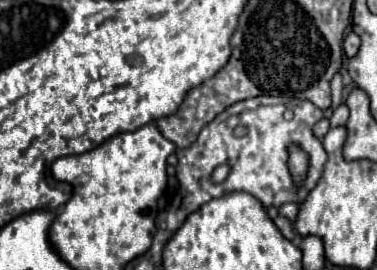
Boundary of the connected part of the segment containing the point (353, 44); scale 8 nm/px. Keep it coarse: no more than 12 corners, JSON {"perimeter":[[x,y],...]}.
{"perimeter":[[350,32],[344,38],[344,52],[352,58],[360,48],[360,38]]}

